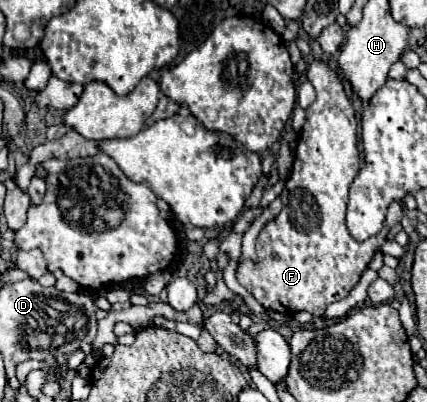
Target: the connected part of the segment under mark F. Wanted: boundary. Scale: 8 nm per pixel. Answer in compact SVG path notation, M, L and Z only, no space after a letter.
M313 61L307 79L317 91L317 99L305 109L307 121L297 137L291 175L281 193L281 213L269 221L257 237L257 263L243 259L237 281L265 307L277 313L309 311L321 317L333 301L345 299L359 283L375 251L385 243L389 229L401 221L403 209L391 203L383 229L367 241L355 241L345 225L349 185L359 171L357 119L349 97L337 75L321 61Z

